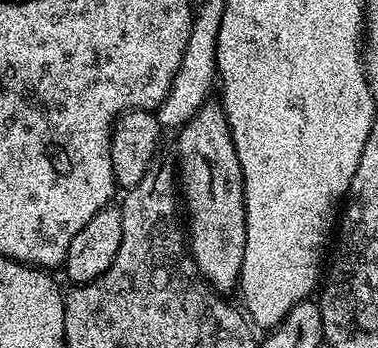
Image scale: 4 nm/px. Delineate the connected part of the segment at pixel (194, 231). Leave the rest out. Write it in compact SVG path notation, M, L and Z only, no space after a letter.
M220 102L204 103L195 117L180 128L178 135L181 136L177 139L175 158L179 168L179 191L187 212L187 242L203 278L217 291L229 293L241 281L247 221L243 173Z

